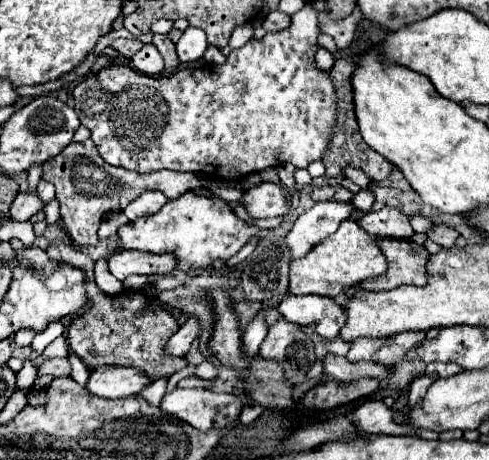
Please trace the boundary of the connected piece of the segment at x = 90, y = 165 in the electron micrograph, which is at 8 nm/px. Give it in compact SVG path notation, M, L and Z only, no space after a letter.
M91 139L81 143L71 143L59 153L59 157L53 157L51 161L45 161L43 165L43 179L53 183L57 189L57 201L61 205L61 219L63 227L67 229L69 237L77 245L97 245L97 229L101 219L107 213L123 211L133 199L137 199L143 191L159 189L171 197L179 197L187 191L203 187L203 179L195 173L185 171L153 171L147 175L127 171L123 167L113 167L103 161L99 151L95 149L95 143Z

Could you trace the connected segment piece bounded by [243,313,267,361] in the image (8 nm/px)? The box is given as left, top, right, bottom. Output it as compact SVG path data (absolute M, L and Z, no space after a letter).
M259 313L251 325L247 327L245 331L245 337L243 337L243 355L251 361L251 357L255 357L255 353L259 351L259 345L261 341L265 339L267 335L267 327L265 327L265 321L263 321L263 315Z

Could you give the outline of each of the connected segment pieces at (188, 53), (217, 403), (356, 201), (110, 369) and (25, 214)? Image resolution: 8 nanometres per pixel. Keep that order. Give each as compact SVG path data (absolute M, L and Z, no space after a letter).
M187 27L183 31L183 37L177 41L177 57L183 63L201 59L205 49L207 49L207 37L203 29L197 29L197 27Z
M175 387L171 393L165 393L159 407L181 421L187 421L195 429L223 429L235 423L241 413L241 403L235 395L179 387Z
M359 191L359 193L351 199L351 205L353 205L359 213L369 213L373 201L375 201L375 199L373 199L373 193L371 193L371 191Z
M99 365L97 369L89 371L85 387L97 397L121 399L137 395L139 389L143 389L143 385L147 383L151 381L141 369L123 365Z
M21 193L15 197L9 209L9 215L15 221L29 221L29 217L41 209L43 209L43 203L39 201L39 197L35 197L35 193Z

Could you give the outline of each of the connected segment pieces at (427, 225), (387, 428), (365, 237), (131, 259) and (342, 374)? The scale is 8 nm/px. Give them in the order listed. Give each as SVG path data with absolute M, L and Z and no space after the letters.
M419 213L411 215L409 221L411 221L415 233L427 233L427 231L431 231L433 227L437 227L437 221L433 221L433 219L429 219L429 217L423 217L423 215L419 215Z
M367 401L353 413L353 425L367 435L409 435L419 437L410 425L399 425L393 421L391 409L383 401Z
M345 219L339 229L327 241L323 241L323 245L317 245L317 249L311 251L307 257L291 261L289 293L337 297L345 289L365 279L375 279L377 275L383 275L387 271L387 259L375 239L379 237L367 233L355 219Z
M121 251L111 255L111 273L117 279L127 279L129 275L155 275L171 273L175 269L175 257L143 253L143 251Z
M328 354L322 362L324 373L335 381L351 381L361 377L387 377L389 367L373 361L351 363L346 357Z

